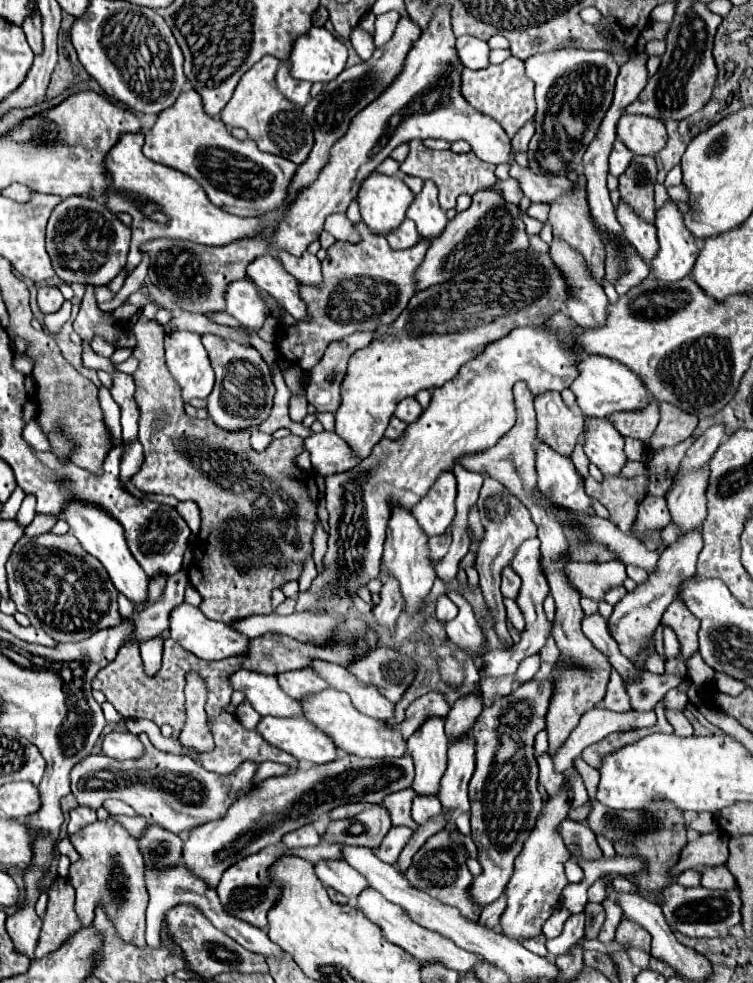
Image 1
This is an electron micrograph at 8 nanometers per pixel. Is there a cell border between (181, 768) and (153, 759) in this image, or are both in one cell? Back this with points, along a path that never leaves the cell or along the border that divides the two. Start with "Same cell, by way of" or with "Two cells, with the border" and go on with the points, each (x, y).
Same cell, by way of (155, 758)

